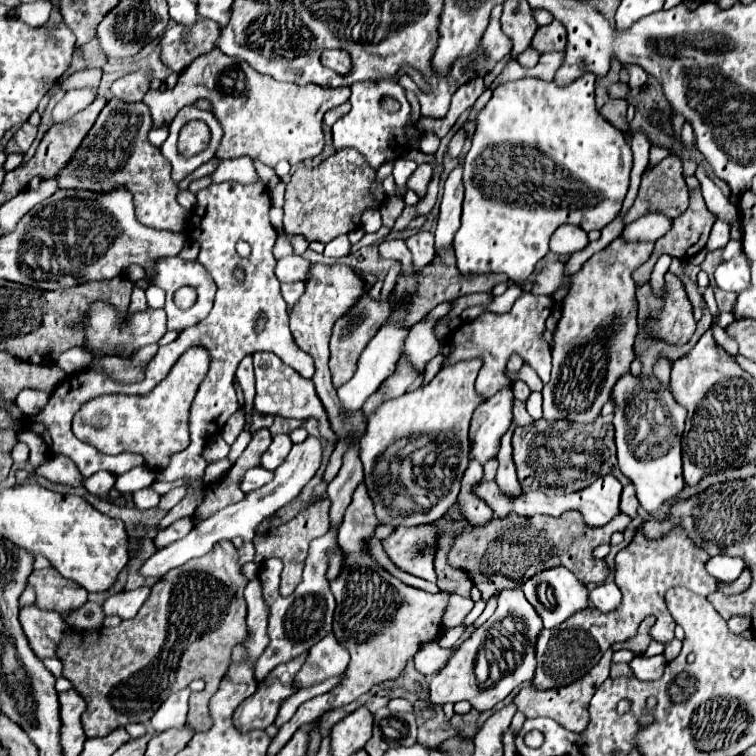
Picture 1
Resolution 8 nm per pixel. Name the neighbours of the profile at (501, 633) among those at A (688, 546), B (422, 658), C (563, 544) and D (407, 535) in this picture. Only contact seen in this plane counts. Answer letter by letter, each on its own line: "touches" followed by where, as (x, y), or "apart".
A: touches (534, 654)
B: touches (448, 659)
C: touches (511, 589)
D: apart

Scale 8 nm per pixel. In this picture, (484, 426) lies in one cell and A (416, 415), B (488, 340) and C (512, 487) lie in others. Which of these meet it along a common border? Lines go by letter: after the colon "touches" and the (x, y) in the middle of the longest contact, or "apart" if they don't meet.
A: touches (469, 429)
B: touches (494, 393)
C: touches (500, 440)

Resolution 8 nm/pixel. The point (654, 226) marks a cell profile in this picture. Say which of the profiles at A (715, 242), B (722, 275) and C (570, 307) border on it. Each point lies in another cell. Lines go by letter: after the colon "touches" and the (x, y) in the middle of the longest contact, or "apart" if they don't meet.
A: apart
B: apart
C: touches (635, 241)

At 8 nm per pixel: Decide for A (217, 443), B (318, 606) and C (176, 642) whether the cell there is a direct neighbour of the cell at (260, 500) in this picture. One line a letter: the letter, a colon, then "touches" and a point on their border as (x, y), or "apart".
A: apart
B: apart
C: touches (194, 558)

